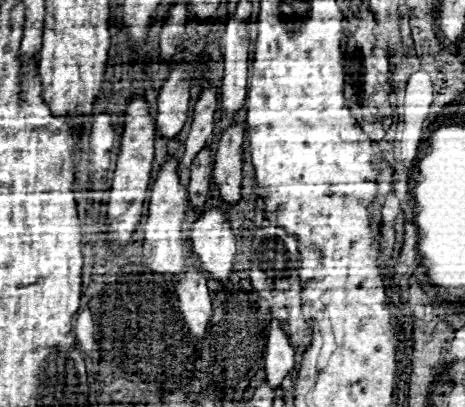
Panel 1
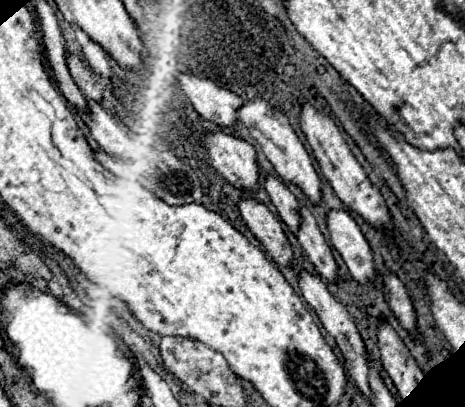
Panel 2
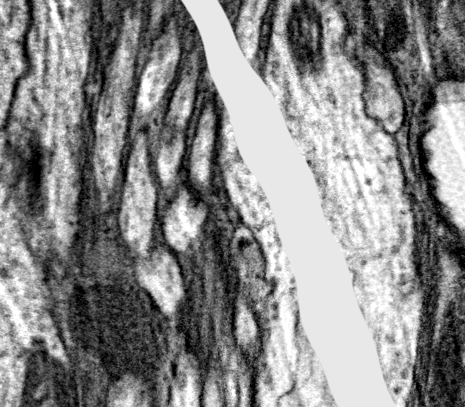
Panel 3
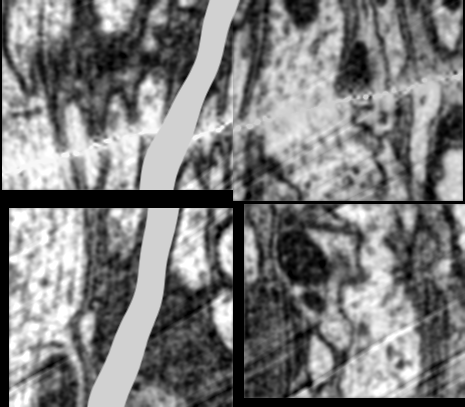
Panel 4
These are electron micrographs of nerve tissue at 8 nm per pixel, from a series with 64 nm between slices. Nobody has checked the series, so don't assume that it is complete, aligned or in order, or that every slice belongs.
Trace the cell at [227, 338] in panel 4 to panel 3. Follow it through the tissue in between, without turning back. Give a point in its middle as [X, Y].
[161, 277]

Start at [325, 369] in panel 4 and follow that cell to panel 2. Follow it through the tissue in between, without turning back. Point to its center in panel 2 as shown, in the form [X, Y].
[109, 136]

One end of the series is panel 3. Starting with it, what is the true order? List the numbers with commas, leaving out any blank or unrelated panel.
3, 2, 1, 4

